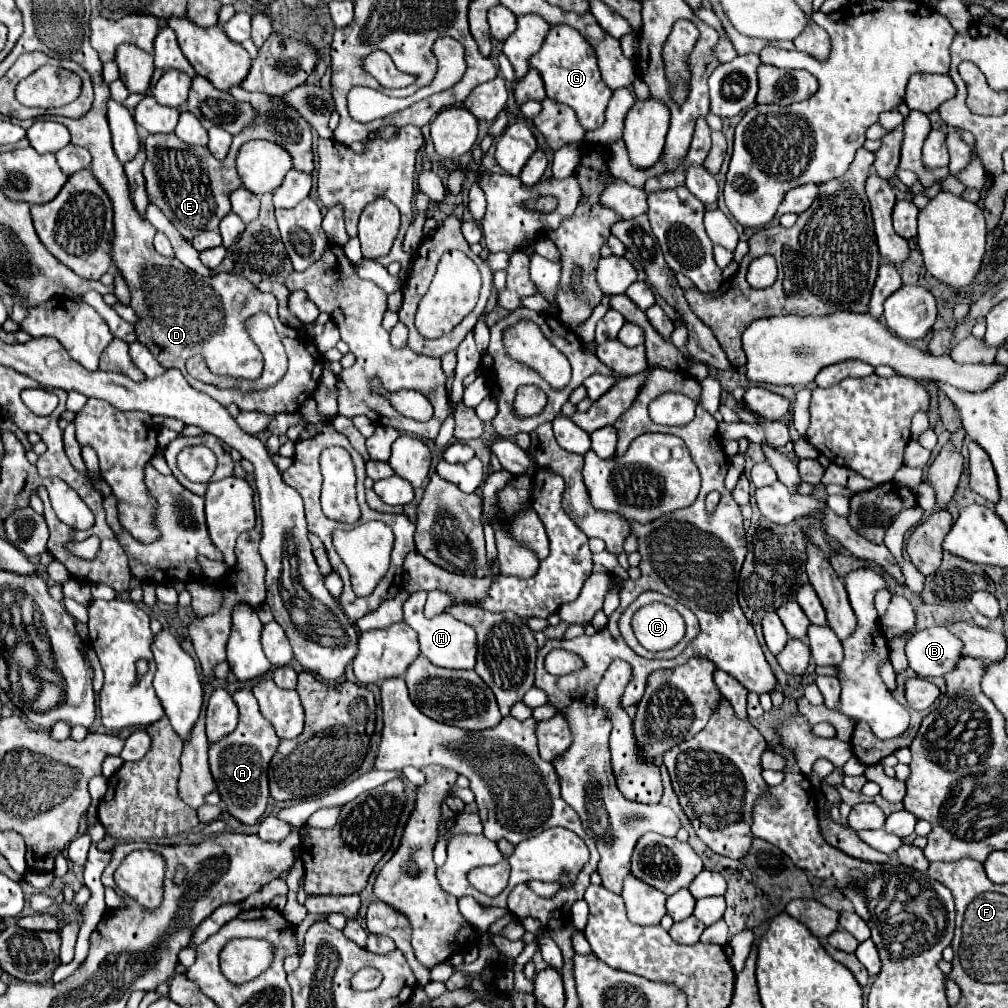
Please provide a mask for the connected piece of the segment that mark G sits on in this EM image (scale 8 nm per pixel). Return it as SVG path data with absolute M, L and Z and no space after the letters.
M552 26L540 52L530 58L530 66L542 74L548 98L554 98L574 108L578 122L586 130L596 130L604 124L604 112L608 100L612 98L612 90L604 84L600 76L594 48L586 44L586 40L578 34L578 30L570 26Z

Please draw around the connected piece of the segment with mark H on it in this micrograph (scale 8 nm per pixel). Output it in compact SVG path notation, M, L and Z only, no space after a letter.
M414 592L410 598L404 602L404 622L418 634L418 644L420 652L436 666L440 668L460 668L460 670L474 670L476 664L476 632L468 624L456 620L448 612L442 612L434 618L426 618L422 608L424 608L426 594L424 592Z

